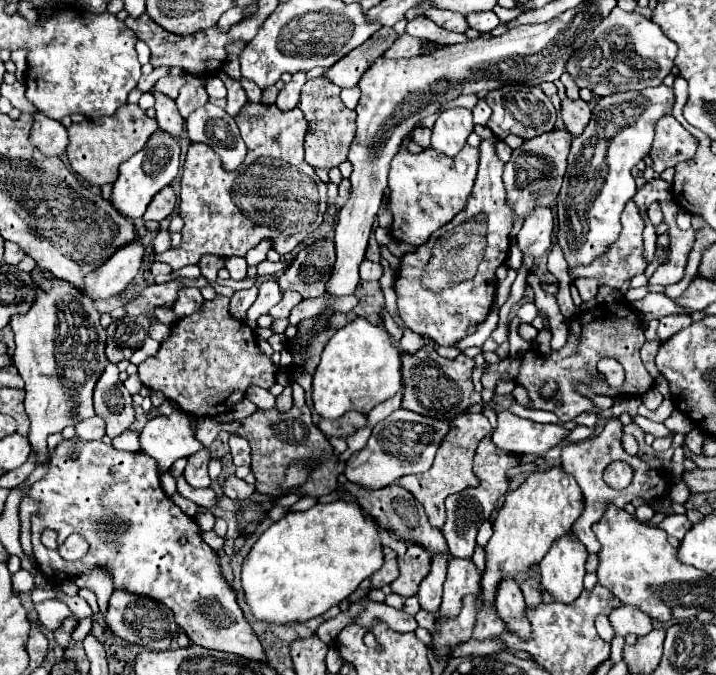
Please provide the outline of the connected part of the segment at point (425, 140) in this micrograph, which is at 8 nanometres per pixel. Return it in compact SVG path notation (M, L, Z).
M419 127L419 129L415 129L415 131L411 133L413 143L421 145L423 149L427 149L427 147L429 147L429 137L431 137L431 129L427 129L427 127Z

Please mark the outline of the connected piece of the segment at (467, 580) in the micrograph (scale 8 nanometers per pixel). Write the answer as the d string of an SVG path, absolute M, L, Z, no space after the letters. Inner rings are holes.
M451 557L447 565L447 581L445 581L439 615L455 617L461 611L461 597L465 597L467 593L477 593L479 581L481 581L481 575L473 559Z

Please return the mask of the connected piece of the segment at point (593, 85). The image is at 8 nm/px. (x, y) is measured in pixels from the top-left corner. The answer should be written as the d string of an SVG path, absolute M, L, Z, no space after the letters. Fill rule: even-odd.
M615 7L593 31L591 41L577 51L577 57L573 57L573 61L569 61L567 73L581 89L589 87L599 97L605 97L617 91L639 91L645 87L657 87L659 83L663 83L665 75L669 75L675 55L677 43L667 39L657 23L637 11L627 13Z

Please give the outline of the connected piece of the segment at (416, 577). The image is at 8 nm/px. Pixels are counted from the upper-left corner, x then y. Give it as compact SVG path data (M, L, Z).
M377 525L377 531L383 547L391 547L397 553L399 577L391 583L393 593L401 597L413 597L419 589L419 583L431 569L431 551L419 543L399 539L397 535L389 533L389 529L385 527Z

